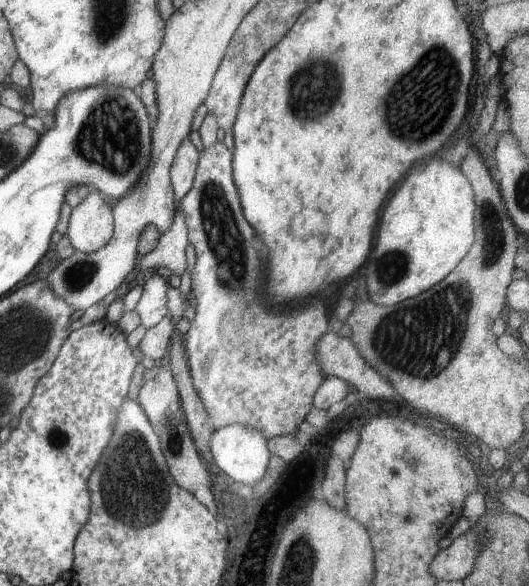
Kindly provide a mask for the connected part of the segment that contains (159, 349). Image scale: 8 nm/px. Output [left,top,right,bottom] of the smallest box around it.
[138,315,175,361]

